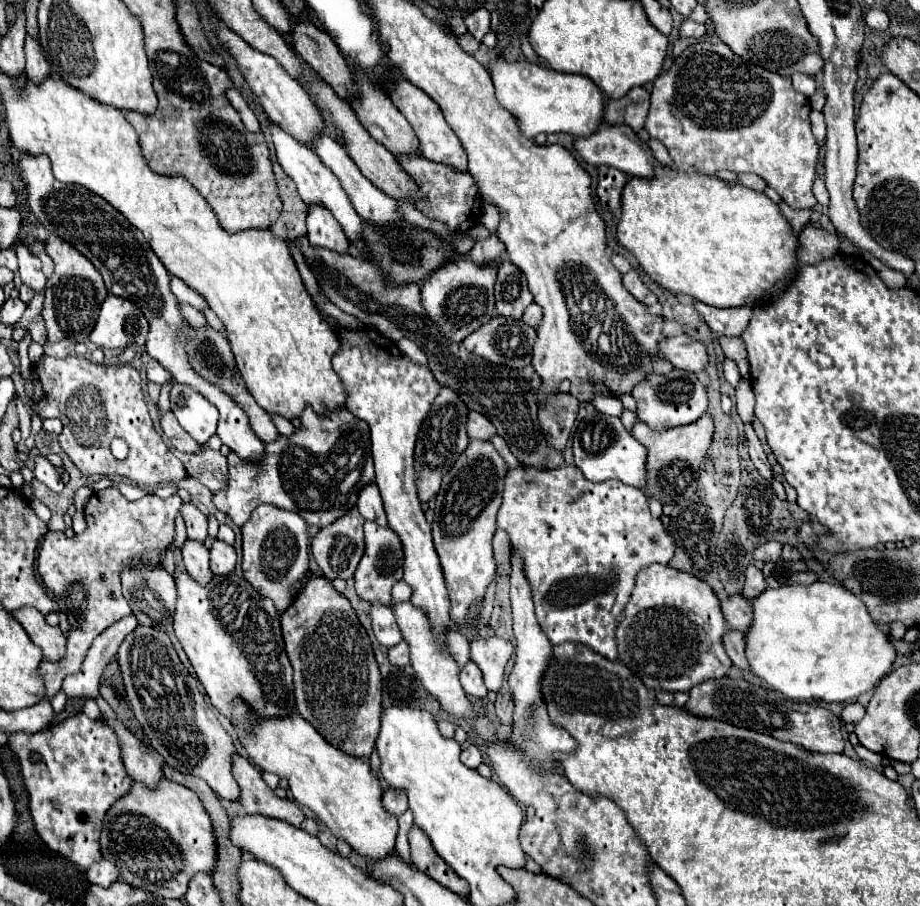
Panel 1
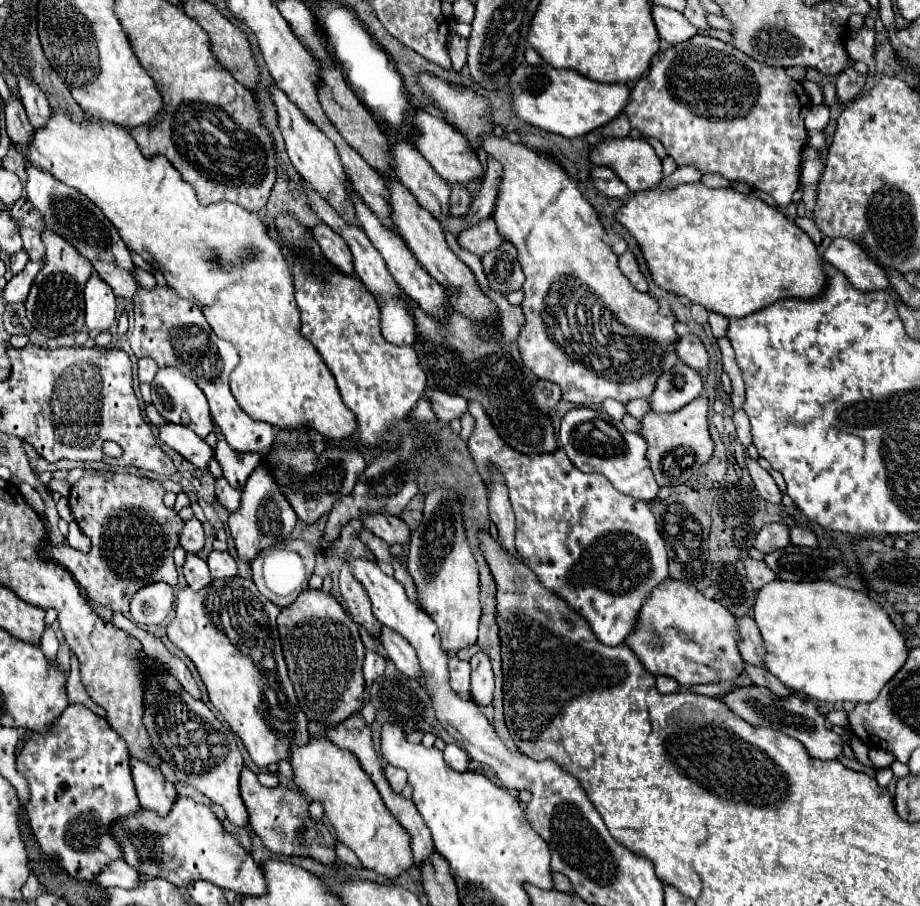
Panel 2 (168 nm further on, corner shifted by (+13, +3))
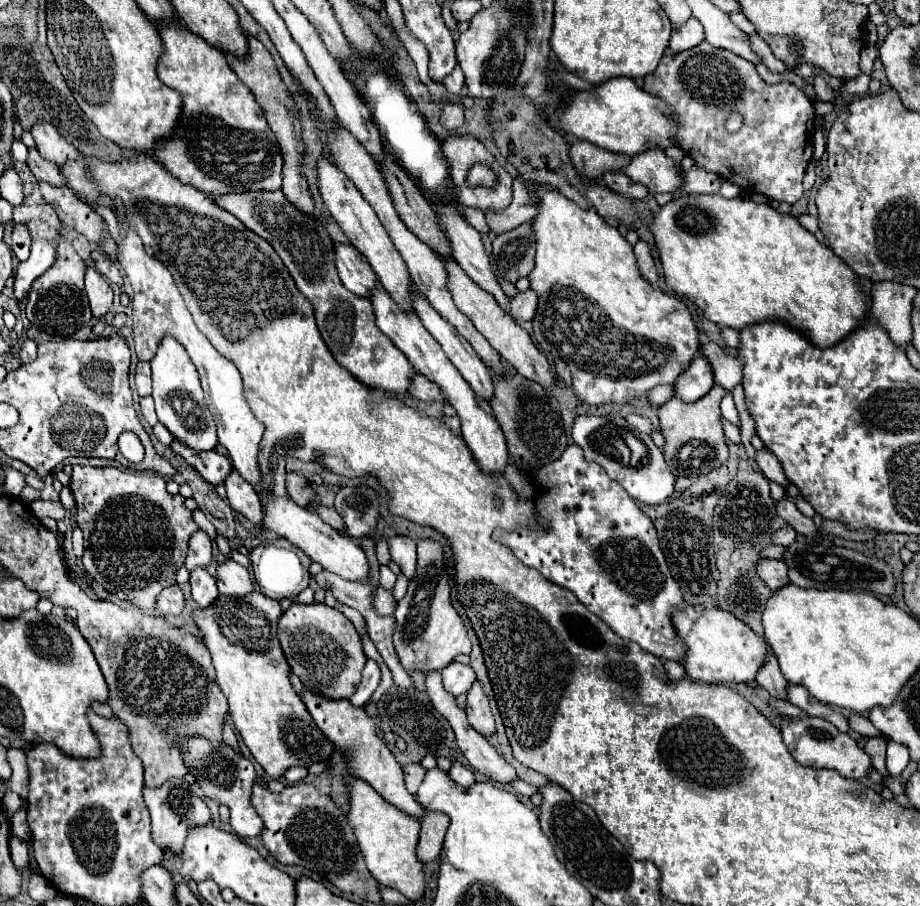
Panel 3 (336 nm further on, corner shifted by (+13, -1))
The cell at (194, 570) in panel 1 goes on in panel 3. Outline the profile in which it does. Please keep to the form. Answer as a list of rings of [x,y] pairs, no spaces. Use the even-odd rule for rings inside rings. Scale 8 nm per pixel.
[[[196,568],[190,572],[190,586],[192,586],[192,598],[200,608],[210,606],[218,596],[216,578],[210,576],[206,568]]]

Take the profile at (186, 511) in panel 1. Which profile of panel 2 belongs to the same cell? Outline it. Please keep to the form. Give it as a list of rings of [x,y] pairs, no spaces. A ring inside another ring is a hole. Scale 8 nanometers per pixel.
[[[196,518],[184,522],[184,530],[180,534],[180,546],[190,554],[198,554],[204,548],[204,528]]]

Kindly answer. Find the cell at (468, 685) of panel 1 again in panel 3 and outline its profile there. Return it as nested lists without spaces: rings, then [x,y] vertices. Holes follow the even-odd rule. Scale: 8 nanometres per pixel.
[[[452,662],[452,664],[448,664],[448,666],[442,670],[444,688],[446,688],[452,696],[466,694],[474,680],[476,680],[476,674],[474,674],[474,670],[472,670],[468,664]]]

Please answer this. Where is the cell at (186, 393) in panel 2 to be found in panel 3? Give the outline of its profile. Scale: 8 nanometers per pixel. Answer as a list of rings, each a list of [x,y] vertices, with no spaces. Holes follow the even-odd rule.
[[[164,336],[150,364],[152,364],[152,382],[154,382],[152,398],[156,402],[158,420],[172,432],[174,438],[182,440],[194,450],[212,450],[218,444],[216,426],[210,410],[204,404],[198,372],[192,366],[186,350],[172,336]]]

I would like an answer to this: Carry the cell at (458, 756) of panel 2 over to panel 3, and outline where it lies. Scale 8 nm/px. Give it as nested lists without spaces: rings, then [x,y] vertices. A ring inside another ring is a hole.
[[[458,760],[452,762],[452,768],[450,768],[448,774],[450,774],[450,778],[452,778],[456,784],[460,784],[460,786],[464,786],[464,788],[468,788],[468,786],[474,782],[474,772],[472,772],[470,768],[462,766]]]

